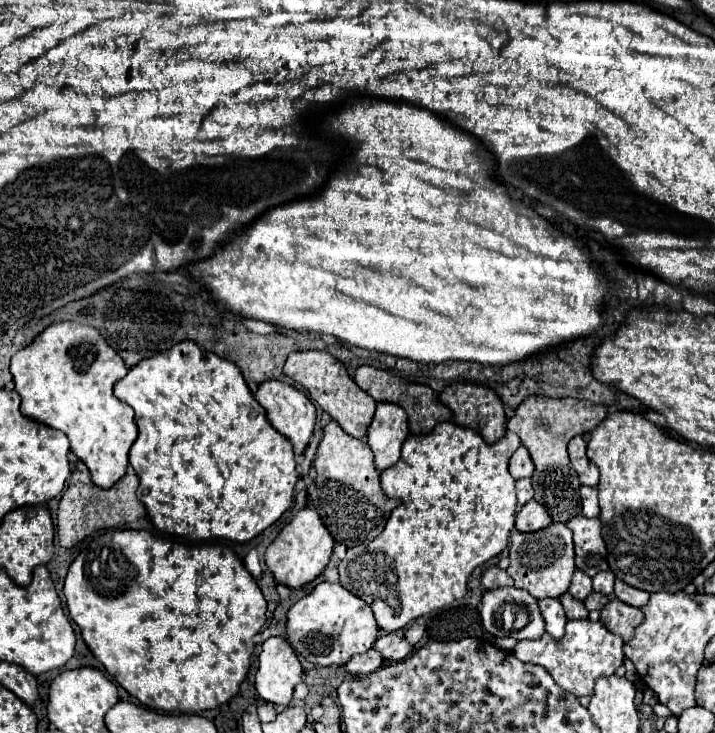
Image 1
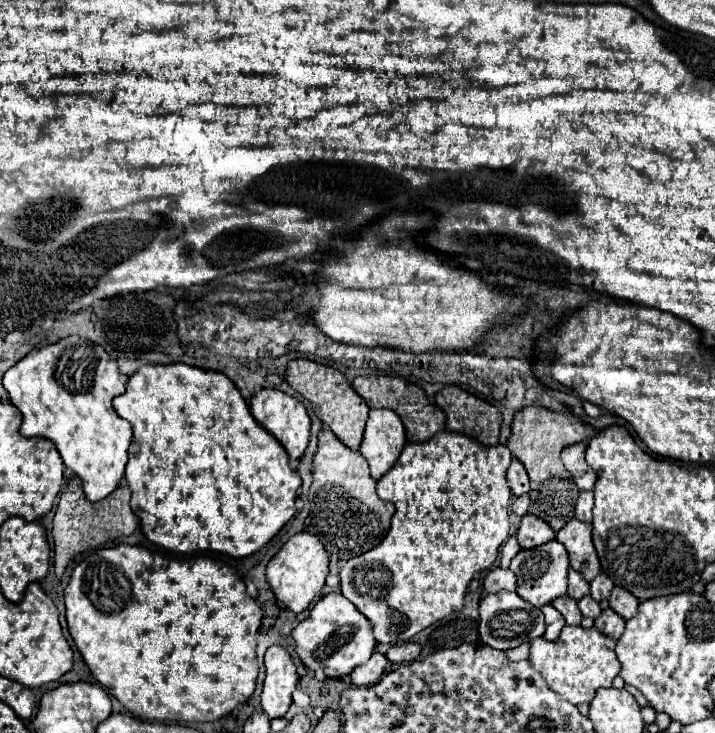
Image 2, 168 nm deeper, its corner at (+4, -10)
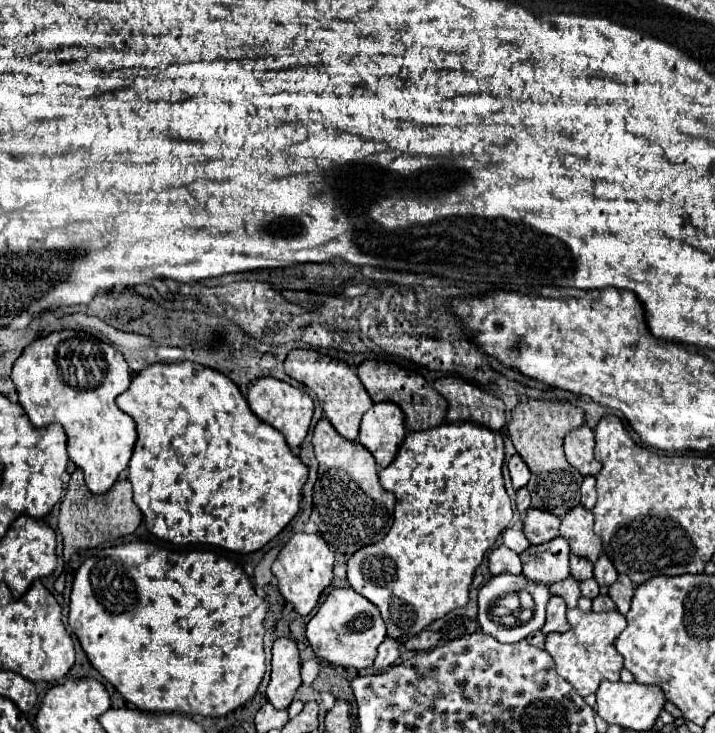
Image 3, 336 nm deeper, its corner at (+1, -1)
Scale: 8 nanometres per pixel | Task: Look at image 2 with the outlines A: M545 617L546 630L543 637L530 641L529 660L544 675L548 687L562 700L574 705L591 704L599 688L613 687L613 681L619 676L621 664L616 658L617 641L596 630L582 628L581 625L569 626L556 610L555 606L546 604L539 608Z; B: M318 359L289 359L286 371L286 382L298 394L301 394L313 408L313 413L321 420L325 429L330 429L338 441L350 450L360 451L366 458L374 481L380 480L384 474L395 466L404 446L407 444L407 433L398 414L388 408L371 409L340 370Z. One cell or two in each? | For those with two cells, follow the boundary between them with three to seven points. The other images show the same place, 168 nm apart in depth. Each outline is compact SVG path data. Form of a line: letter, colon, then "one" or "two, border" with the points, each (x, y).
A: two, border (565, 624), (554, 641), (542, 637)
B: two, border (371, 409), (365, 420), (362, 438), (358, 447), (359, 450)

